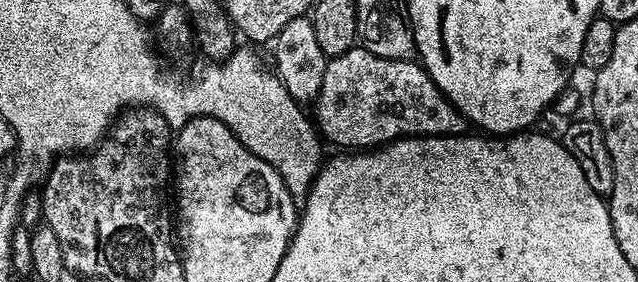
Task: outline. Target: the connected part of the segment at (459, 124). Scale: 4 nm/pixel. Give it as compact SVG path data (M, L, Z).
M363 47L351 49L341 57L329 60L314 108L314 125L320 137L327 144L329 141L332 145L341 145L344 151L367 151L400 137L454 137L463 134L466 128L464 117L446 99L434 79L430 79L423 65L415 60L384 59Z

